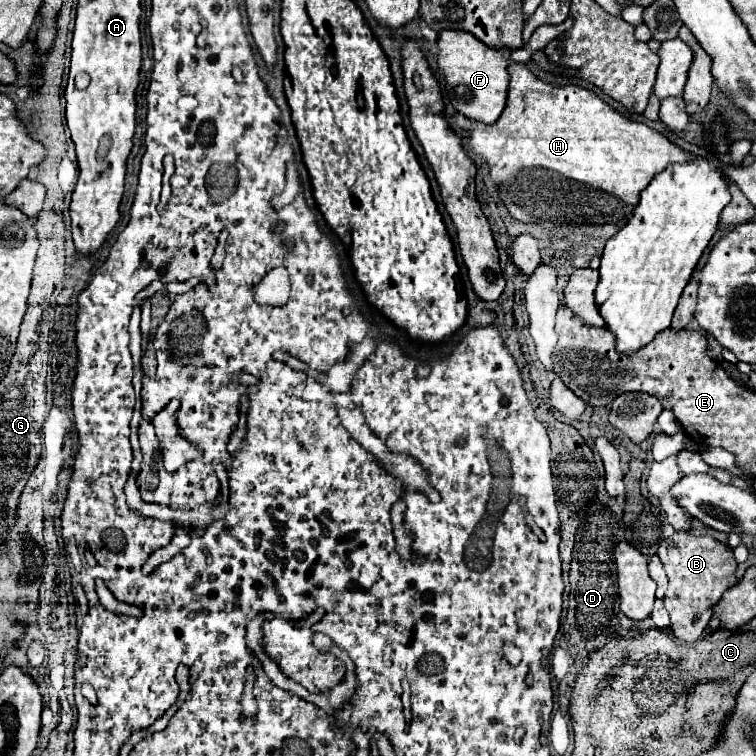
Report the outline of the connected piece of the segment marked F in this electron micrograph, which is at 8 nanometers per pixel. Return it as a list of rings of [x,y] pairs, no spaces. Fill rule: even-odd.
[[[444,29],[438,33],[438,69],[444,75],[444,99],[450,103],[458,113],[470,119],[478,119],[482,123],[494,123],[504,105],[506,105],[506,91],[508,91],[508,59],[510,49],[494,49],[486,47],[478,37],[466,31],[452,31]]]

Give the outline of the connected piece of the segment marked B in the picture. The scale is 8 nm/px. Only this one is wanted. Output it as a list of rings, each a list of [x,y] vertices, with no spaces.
[[[676,531],[672,539],[662,539],[658,545],[658,557],[670,579],[664,595],[664,605],[672,621],[670,629],[676,635],[676,639],[692,643],[708,627],[708,621],[712,617],[712,605],[716,605],[724,591],[738,581],[738,561],[734,557],[732,547],[708,535],[696,537],[690,531]]]

